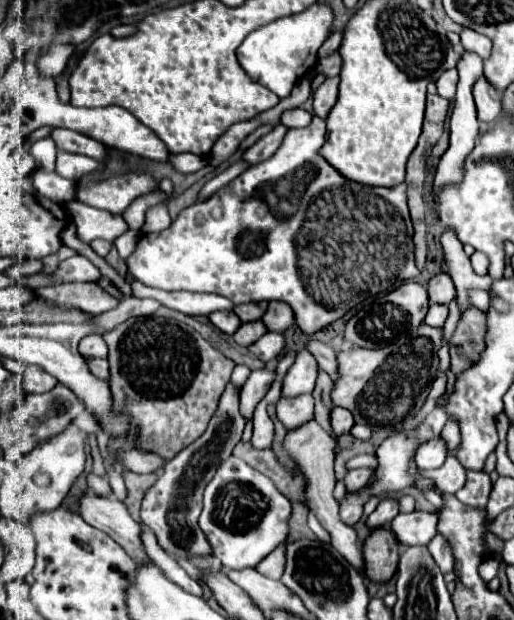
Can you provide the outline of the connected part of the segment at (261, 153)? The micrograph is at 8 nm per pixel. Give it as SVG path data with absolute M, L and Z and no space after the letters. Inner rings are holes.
M284 124L276 126L272 132L268 132L266 136L262 136L252 148L246 150L244 160L250 162L250 164L258 164L258 162L270 158L270 156L280 148L280 144L282 144L282 140L284 140L284 136L286 136L288 130L290 130L290 128L284 126Z

